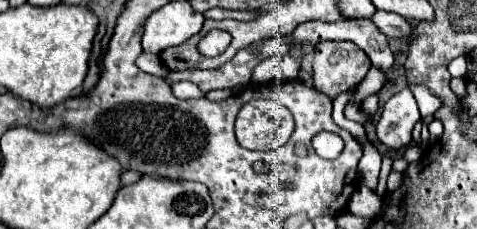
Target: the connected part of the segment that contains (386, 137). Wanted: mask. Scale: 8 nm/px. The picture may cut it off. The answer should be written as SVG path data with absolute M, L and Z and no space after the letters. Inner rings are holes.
M406 87L386 101L382 117L376 125L376 135L384 145L392 149L402 149L412 141L412 129L418 119L422 119L422 115L416 107L412 91Z

